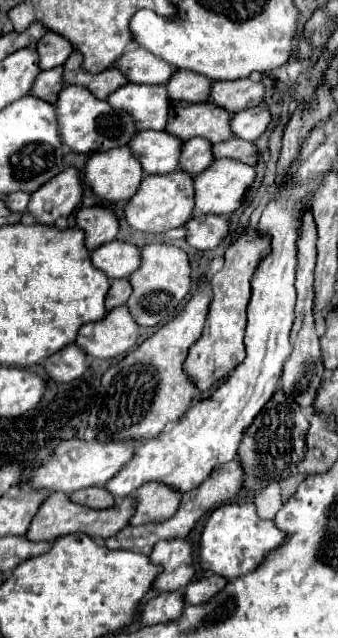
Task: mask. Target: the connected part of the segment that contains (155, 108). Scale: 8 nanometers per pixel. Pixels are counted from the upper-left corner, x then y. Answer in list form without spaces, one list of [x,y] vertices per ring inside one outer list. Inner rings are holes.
[[[124,85],[108,95],[110,107],[114,111],[126,111],[138,131],[154,129],[162,131],[168,119],[170,99],[166,99],[164,85]]]

